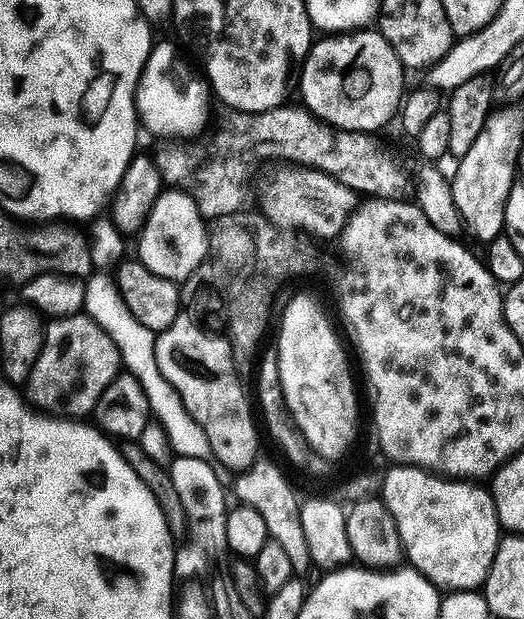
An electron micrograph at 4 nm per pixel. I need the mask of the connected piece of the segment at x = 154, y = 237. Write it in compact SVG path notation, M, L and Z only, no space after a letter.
M164 190L153 202L153 210L145 218L145 222L138 229L139 252L137 259L153 274L161 274L161 278L169 278L182 282L193 274L208 259L207 230L205 218L200 214L197 202L187 192L178 190Z

